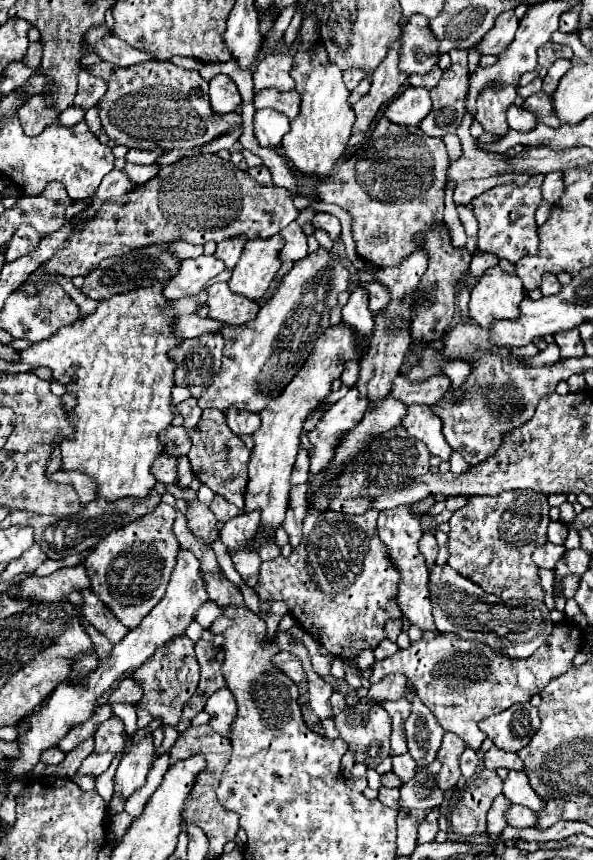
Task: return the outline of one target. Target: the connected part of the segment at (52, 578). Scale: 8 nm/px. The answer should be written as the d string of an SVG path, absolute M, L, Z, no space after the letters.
M84 565L78 567L62 567L48 577L28 577L20 583L22 597L38 595L44 601L58 601L66 599L76 589L86 589L90 585L88 573Z

